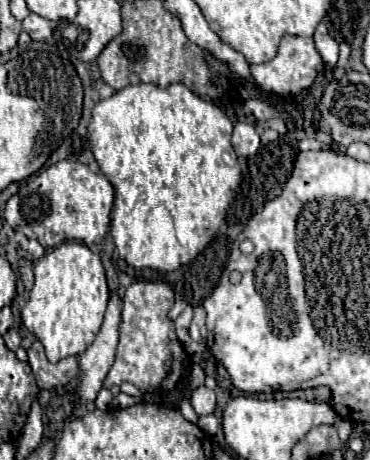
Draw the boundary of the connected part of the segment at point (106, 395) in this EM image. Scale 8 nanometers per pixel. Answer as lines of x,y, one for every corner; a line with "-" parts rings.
102,388
96,399
95,399
95,405
98,409
100,409
101,411
107,411
107,409
109,409
110,407
110,403
113,399
113,395
111,393
111,391
107,388

